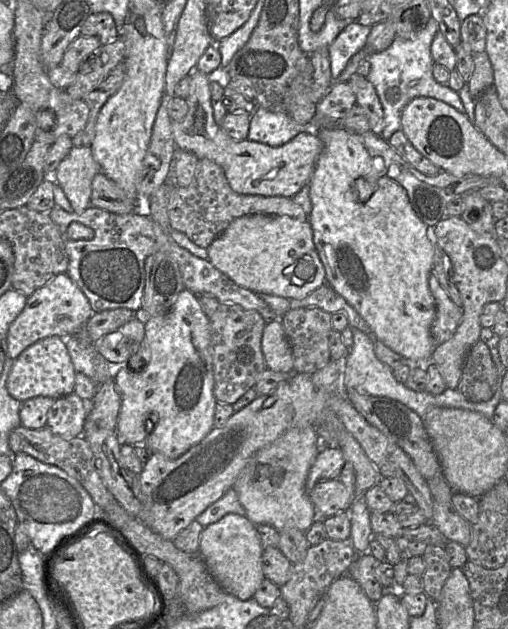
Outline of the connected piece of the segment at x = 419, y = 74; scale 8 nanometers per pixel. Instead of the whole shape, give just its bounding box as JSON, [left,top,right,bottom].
[366,17,465,141]

